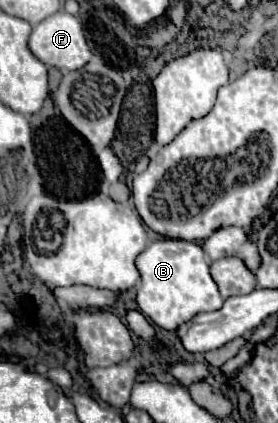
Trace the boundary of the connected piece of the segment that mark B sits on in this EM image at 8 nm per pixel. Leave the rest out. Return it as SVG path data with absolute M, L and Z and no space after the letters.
M158 239L152 241L136 259L140 271L138 307L158 327L174 331L182 321L190 321L196 313L216 311L222 307L218 285L210 275L210 263L198 243L182 239Z

